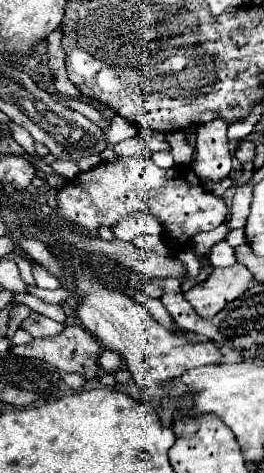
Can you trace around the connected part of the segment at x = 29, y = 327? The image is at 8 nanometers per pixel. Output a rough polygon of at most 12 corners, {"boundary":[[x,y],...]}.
{"boundary":[[29,314],[21,328],[33,338],[61,332],[63,324]]}

